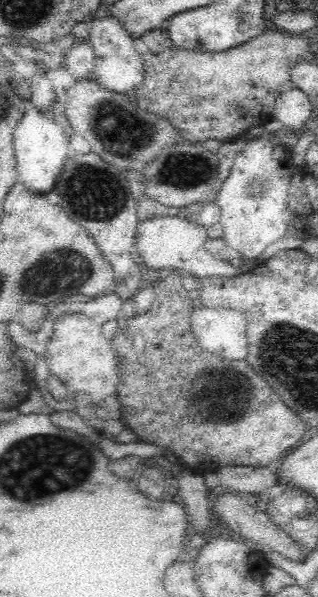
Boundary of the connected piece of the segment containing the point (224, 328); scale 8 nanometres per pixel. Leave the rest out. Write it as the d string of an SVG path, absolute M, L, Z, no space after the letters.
M196 303L190 325L203 350L222 353L224 358L246 359L246 321L244 314L223 307L209 308Z

